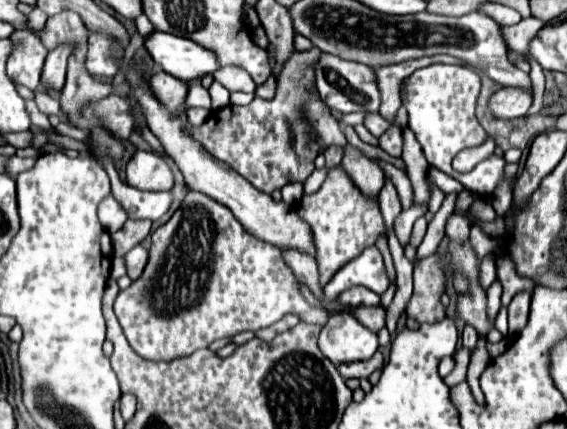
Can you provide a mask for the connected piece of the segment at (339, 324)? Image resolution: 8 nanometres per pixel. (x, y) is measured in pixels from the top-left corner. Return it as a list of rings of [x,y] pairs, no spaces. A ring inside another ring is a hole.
[[[348,312],[328,318],[318,338],[318,348],[332,364],[368,360],[378,350],[378,338]]]

